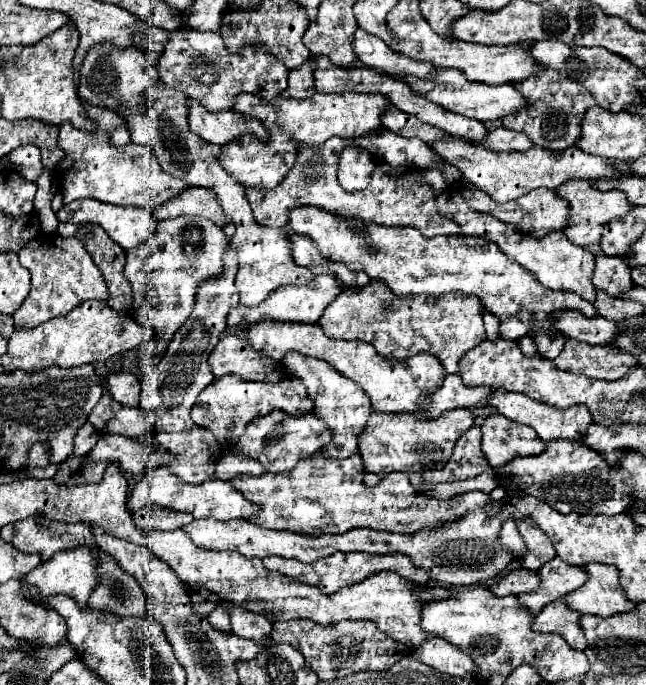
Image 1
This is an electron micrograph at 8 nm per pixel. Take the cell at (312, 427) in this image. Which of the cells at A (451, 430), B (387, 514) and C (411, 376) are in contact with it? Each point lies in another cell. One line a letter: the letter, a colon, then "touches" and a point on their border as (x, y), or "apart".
A: apart
B: touches (294, 466)
C: apart

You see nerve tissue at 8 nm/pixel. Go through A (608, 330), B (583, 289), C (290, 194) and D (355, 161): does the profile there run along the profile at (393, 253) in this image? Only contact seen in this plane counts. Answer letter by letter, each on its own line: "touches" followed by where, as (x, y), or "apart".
A: touches (579, 312)
B: touches (526, 269)
C: touches (413, 228)
D: apart

